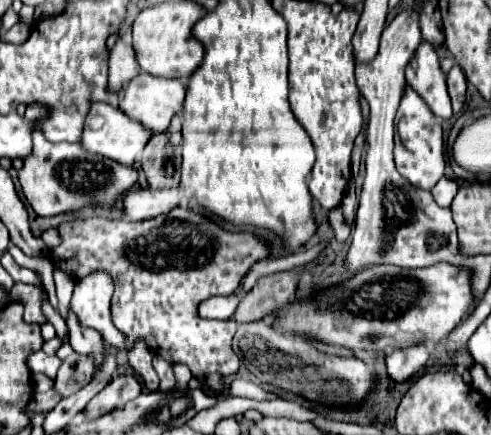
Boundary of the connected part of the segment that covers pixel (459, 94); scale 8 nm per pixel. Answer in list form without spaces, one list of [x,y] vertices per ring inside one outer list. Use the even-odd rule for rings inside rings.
[[[454,64],[452,70],[446,74],[446,84],[448,84],[450,100],[452,100],[452,110],[454,114],[458,114],[466,100],[466,76],[458,64]]]

